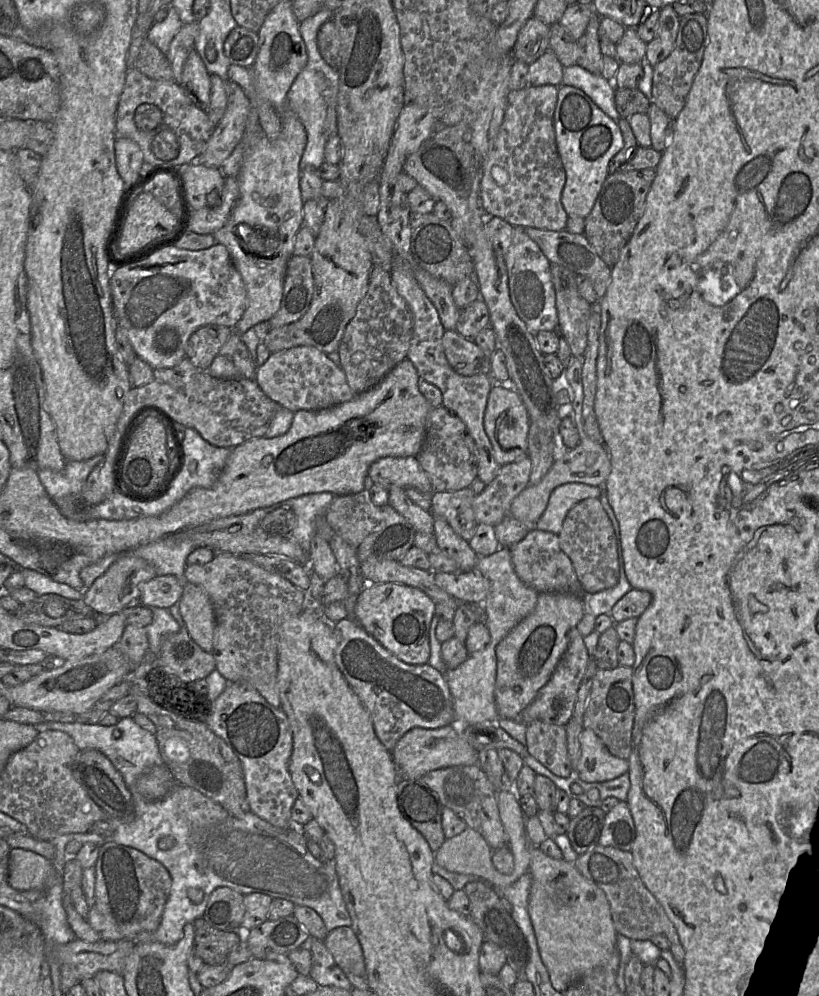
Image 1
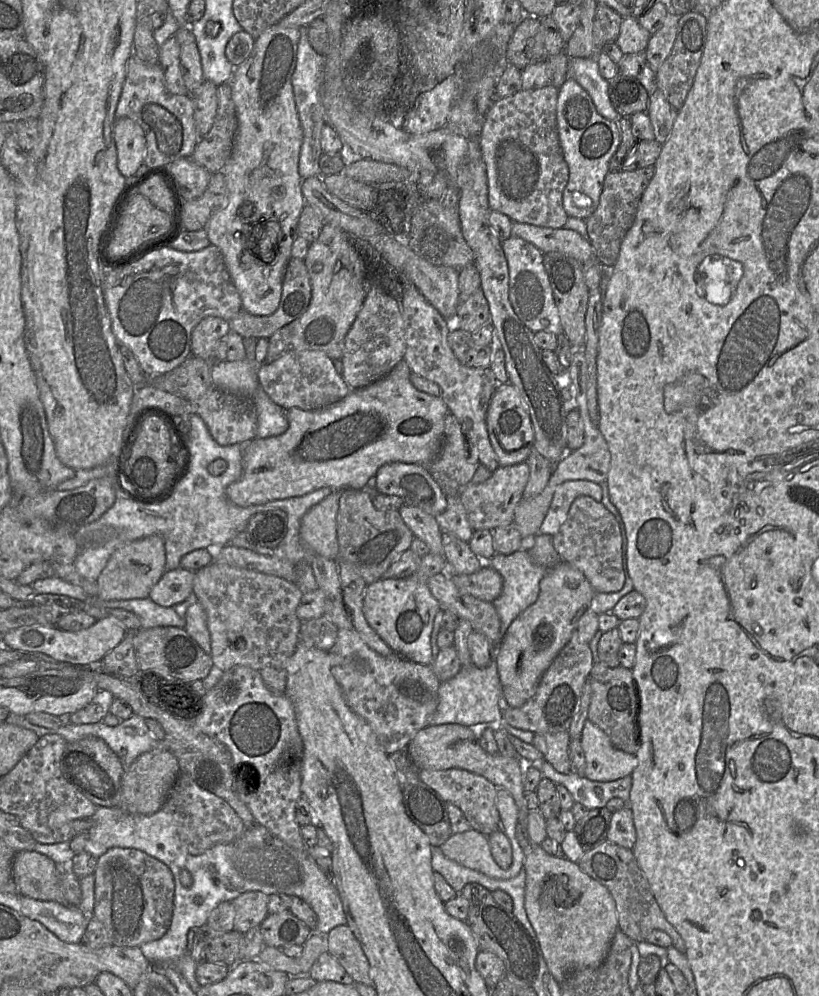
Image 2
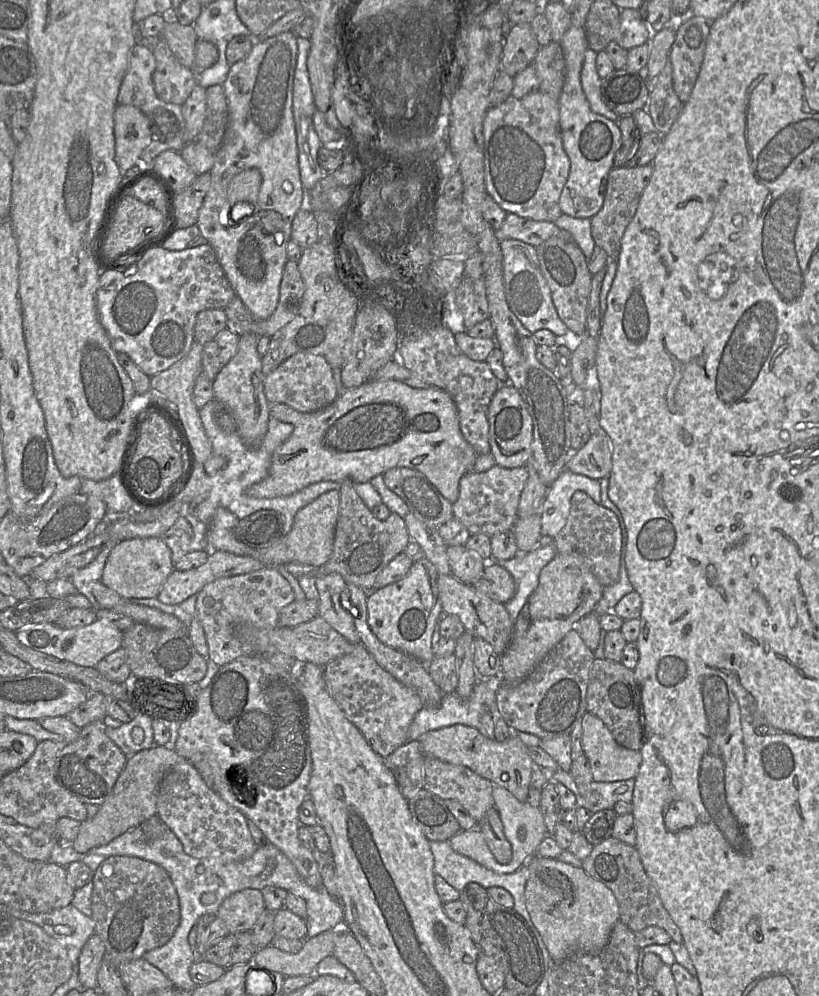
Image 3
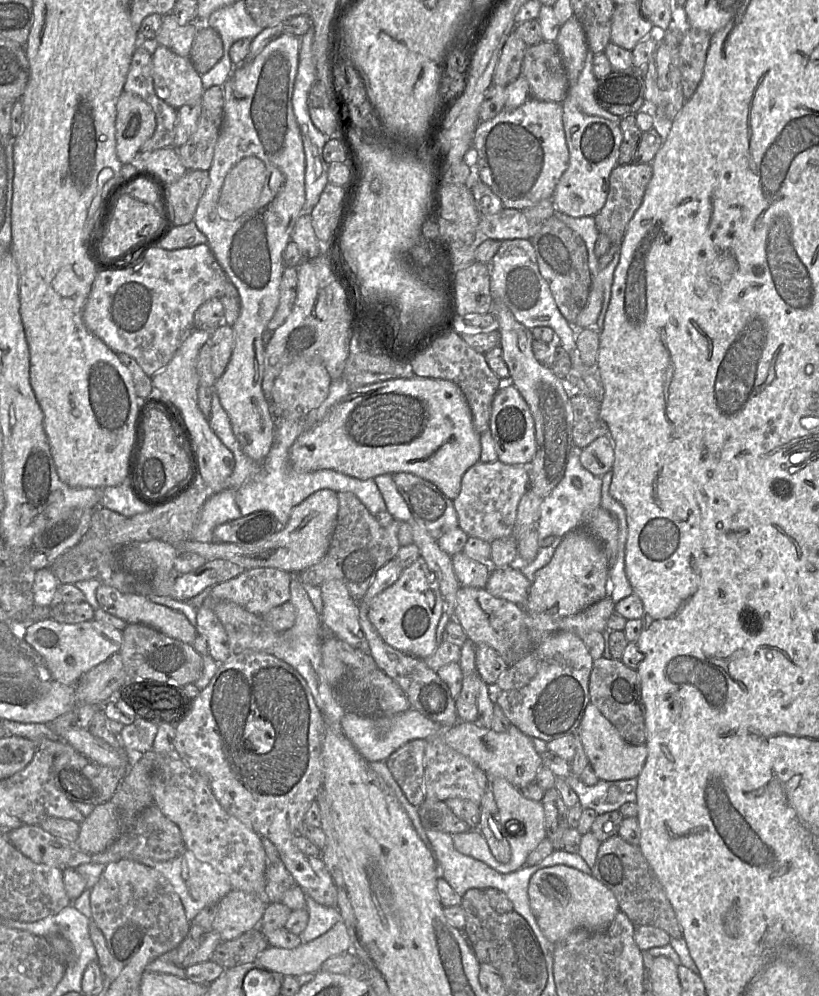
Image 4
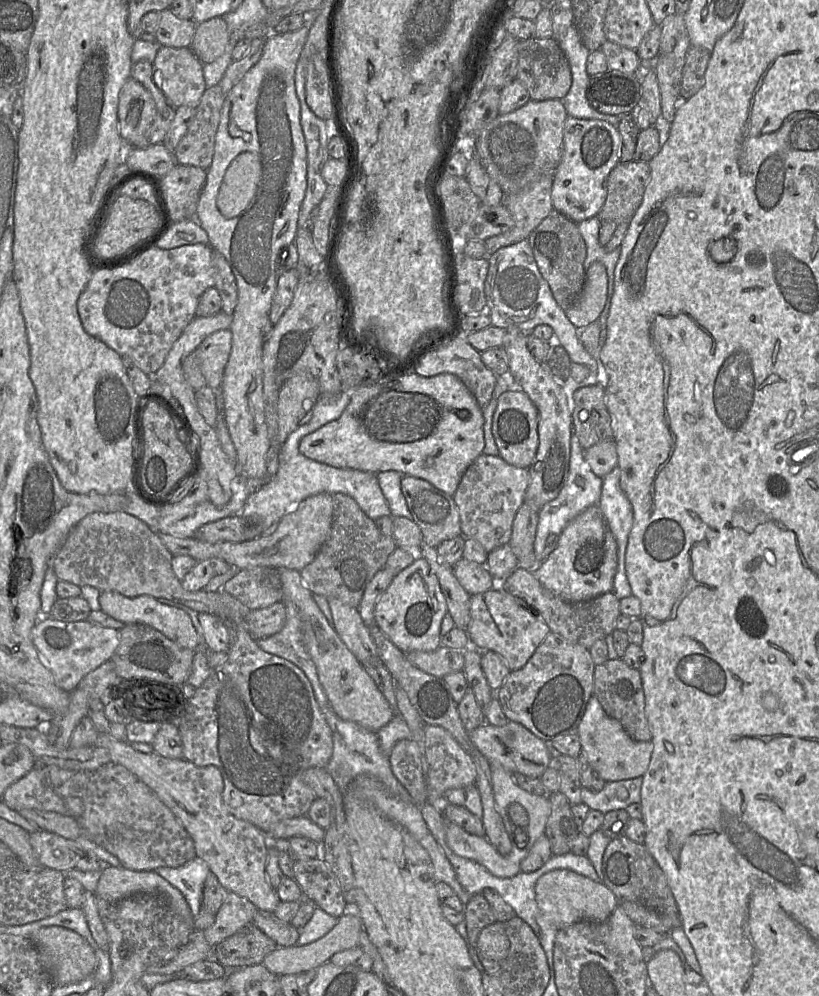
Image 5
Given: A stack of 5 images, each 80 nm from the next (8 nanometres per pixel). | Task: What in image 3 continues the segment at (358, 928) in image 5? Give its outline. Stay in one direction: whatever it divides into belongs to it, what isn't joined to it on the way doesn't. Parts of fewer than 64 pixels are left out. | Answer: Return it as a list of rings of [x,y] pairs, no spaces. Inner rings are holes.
[[[328,930],[312,938],[302,939],[303,947],[297,953],[287,953],[268,945],[257,950],[252,962],[261,969],[278,972],[285,977],[313,975],[317,964],[333,955],[337,930]]]

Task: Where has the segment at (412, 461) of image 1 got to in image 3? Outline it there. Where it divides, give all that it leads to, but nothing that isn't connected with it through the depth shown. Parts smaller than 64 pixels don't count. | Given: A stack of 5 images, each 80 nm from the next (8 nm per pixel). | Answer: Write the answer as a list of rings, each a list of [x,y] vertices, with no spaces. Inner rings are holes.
[[[396,467],[382,475],[385,485],[406,503],[410,512],[426,524],[438,528],[454,517],[452,504],[421,472]]]

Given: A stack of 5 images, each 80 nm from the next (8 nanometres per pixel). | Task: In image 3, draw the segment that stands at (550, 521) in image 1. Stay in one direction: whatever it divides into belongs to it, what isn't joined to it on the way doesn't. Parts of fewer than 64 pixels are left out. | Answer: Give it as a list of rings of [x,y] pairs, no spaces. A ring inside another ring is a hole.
[[[568,469],[548,487],[541,506],[541,535],[555,536],[565,526],[570,513],[571,498],[577,491],[583,491],[597,504],[601,503],[600,481],[575,474]]]

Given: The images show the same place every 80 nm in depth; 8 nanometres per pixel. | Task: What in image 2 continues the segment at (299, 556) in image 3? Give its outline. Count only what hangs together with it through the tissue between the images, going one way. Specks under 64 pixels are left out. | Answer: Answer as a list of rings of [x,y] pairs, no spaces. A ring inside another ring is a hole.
[[[339,491],[310,507],[301,518],[300,539],[315,554],[335,559],[338,553],[336,514]]]

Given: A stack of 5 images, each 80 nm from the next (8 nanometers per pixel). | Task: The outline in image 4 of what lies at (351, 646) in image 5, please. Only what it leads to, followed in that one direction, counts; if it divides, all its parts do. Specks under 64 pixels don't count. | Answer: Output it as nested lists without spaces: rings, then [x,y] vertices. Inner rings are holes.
[[[329,580],[320,585],[323,625],[331,629],[338,639],[369,653],[369,645],[359,624],[357,602],[340,580]]]

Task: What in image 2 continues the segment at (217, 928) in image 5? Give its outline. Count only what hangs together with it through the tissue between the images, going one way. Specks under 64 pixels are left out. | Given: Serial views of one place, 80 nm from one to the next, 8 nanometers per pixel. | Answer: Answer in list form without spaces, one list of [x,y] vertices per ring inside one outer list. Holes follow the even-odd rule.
[[[249,891],[241,894],[232,904],[235,908],[234,930],[246,934],[268,916],[269,896],[260,891]]]

